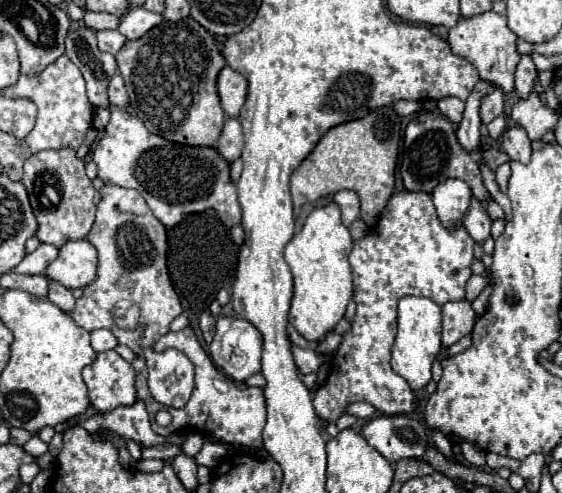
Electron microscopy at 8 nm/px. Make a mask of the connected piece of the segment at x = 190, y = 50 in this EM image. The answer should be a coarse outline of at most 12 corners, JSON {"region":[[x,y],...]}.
{"region":[[162,22],[116,54],[130,106],[172,142],[224,126],[214,36]]}

